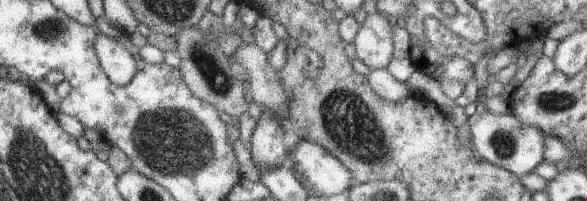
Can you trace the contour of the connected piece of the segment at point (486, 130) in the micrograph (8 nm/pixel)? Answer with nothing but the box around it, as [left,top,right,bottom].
[467,111,543,177]

